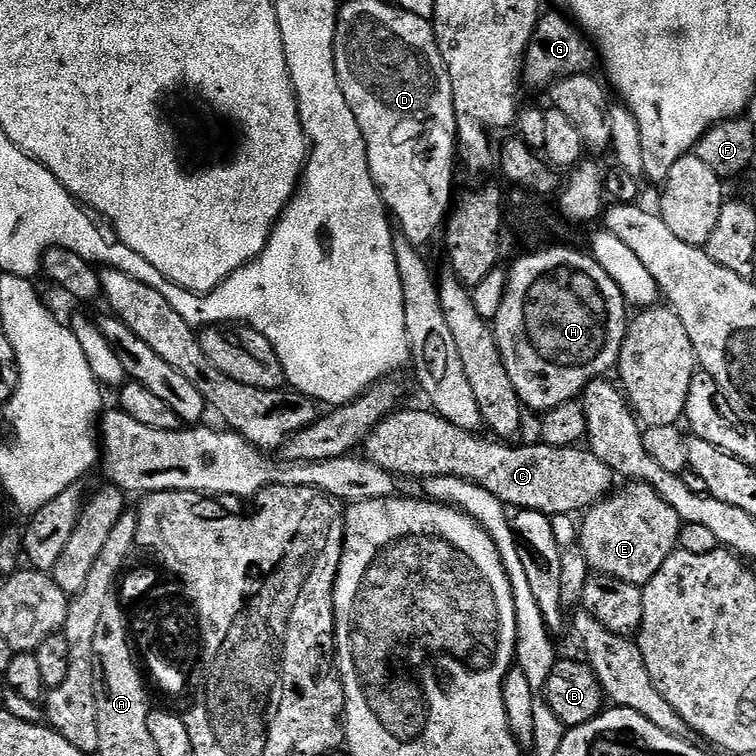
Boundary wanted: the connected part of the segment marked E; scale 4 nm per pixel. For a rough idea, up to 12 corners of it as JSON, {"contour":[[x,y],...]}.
{"contour":[[628,482],[583,513],[593,573],[643,586],[677,551],[682,521]]}

